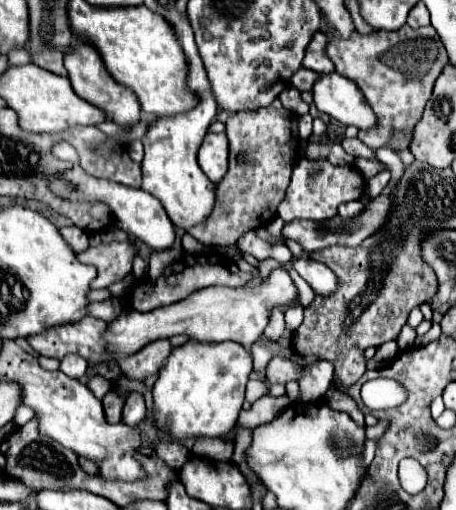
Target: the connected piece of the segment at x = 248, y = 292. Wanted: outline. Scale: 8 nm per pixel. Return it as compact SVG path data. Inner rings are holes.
M277 267L257 287L215 285L215 287L205 287L179 303L157 307L149 313L139 313L139 311L121 313L105 331L105 339L109 343L109 353L115 361L125 355L137 353L141 347L157 339L169 339L173 335L187 335L201 343L237 341L245 349L249 349L263 335L271 311L275 307L291 307L293 303L297 303L297 287L287 269Z

